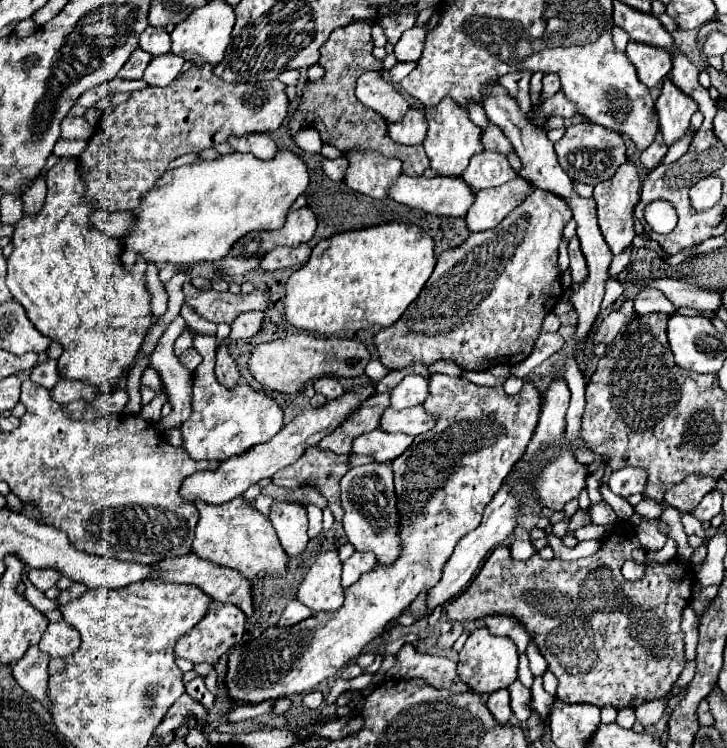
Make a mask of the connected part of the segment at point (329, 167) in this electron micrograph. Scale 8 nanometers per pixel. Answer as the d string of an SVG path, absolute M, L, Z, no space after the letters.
M338 157L338 159L326 159L322 163L326 175L332 179L332 181L344 181L344 173L348 169L348 159L346 157Z

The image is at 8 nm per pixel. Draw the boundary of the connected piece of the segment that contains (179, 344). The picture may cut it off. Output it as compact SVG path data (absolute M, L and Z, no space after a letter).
M186 329L178 339L176 339L176 343L174 343L174 353L176 353L176 357L180 357L180 353L184 351L184 349L188 349L188 347L192 347L192 343L194 343L194 331L192 329Z

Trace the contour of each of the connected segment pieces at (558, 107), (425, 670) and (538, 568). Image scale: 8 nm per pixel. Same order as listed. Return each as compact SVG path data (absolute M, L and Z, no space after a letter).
M558 91L552 99L544 101L544 103L532 113L530 121L532 121L534 125L538 125L538 127L544 127L544 119L548 119L550 115L560 115L560 117L568 119L568 117L576 115L576 107L572 107L572 103L568 103L568 99L564 99L564 95L560 95L560 91Z
M410 643L402 645L402 649L398 651L398 659L394 667L386 673L386 677L396 677L396 679L422 677L436 689L446 689L452 693L470 691L468 685L460 681L454 661L440 655L422 655L414 651Z
M626 525L614 529L614 533L602 541L600 551L588 559L546 561L534 553L530 559L518 561L512 557L508 547L496 547L470 587L466 587L466 591L448 605L448 621L468 623L488 615L506 615L520 621L548 661L548 669L556 675L558 699L564 703L590 703L596 707L612 705L622 709L662 699L672 691L686 665L680 621L682 609L690 603L696 577L694 573L688 573L686 565L682 565L682 569L680 563L672 561L670 567L644 569L644 577L638 581L624 579L620 573L624 561L634 559L636 563L646 563L646 553L638 547L640 543L636 537L628 537Z

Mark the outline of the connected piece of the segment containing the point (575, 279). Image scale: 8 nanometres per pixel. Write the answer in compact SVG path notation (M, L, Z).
M574 237L568 245L568 253L570 253L570 273L572 273L572 285L580 285L586 277L588 277L588 269L586 269L586 259L584 253L580 249L580 241L578 237Z

